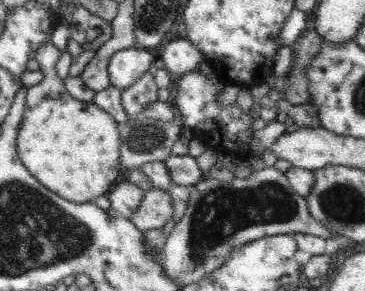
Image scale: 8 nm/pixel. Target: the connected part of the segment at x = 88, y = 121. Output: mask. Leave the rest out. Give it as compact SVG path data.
M52 41L40 43L40 49L35 52L36 62L40 64L40 72L44 79L26 90L24 117L18 129L16 140L17 154L20 161L40 184L58 196L72 200L73 203L94 202L98 196L106 195L116 178L120 176L120 144L117 122L108 112L104 112L93 101L84 102L72 98L63 85L63 80L56 74L56 62L62 50L53 45Z

